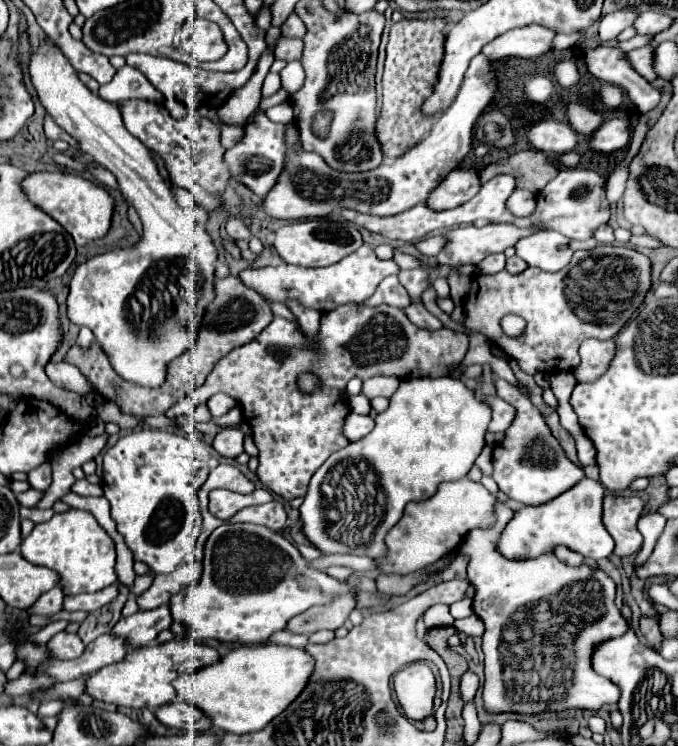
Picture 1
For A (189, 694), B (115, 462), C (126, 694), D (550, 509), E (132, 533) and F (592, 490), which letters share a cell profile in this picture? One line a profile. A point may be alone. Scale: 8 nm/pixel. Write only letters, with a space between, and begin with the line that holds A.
A
B E
C
D F

